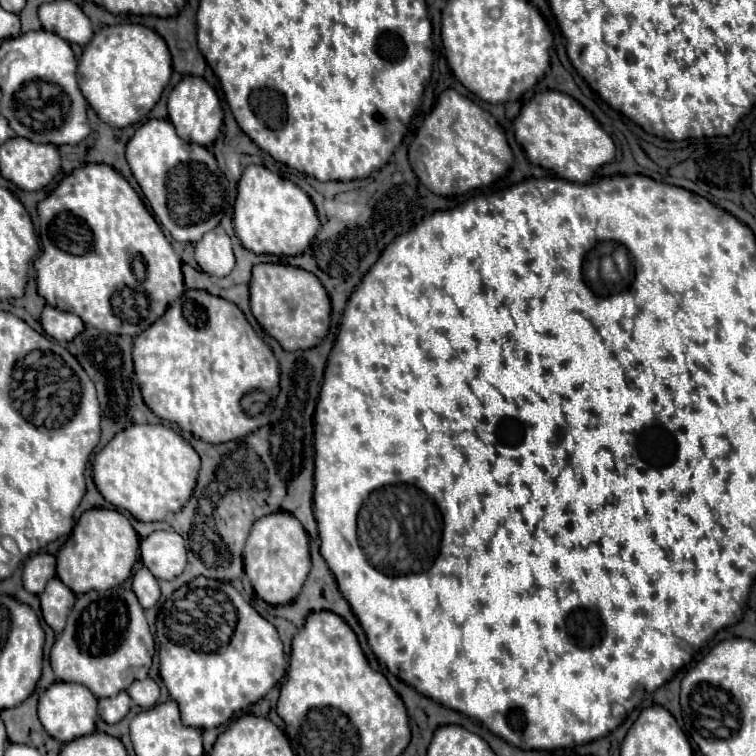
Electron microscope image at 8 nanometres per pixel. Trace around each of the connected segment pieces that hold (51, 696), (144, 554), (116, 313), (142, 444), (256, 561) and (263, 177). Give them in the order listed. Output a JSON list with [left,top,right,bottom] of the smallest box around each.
[[38,681,96,743],[140,531,186,579],[34,163,186,337],[92,425,198,521],[244,513,310,605],[234,165,320,255]]

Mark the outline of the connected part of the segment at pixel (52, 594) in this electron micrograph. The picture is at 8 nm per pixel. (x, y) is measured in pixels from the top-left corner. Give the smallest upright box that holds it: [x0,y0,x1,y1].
[40,577,74,633]

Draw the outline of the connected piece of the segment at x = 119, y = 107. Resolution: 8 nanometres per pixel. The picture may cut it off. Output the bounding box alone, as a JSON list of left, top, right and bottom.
[78,23,172,129]

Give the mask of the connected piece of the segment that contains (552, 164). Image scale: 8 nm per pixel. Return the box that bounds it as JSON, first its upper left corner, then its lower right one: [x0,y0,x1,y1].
[514,91,616,183]

